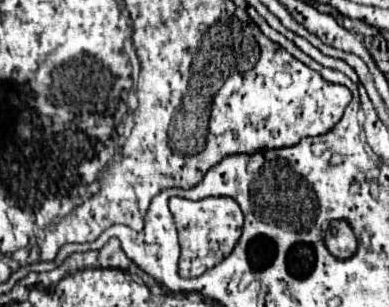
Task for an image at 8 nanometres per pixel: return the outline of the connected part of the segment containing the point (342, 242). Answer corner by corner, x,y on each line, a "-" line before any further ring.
337,220
337,222
329,224
329,230
325,234
325,244
327,244
327,250
339,260
351,258
357,250
355,234
349,228
349,224
343,222
343,220

